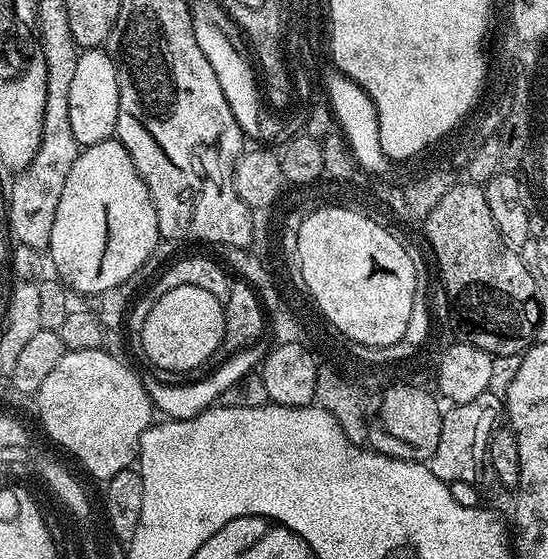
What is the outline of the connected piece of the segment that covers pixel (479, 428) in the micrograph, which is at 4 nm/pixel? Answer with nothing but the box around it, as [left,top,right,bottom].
[428,391,504,485]

